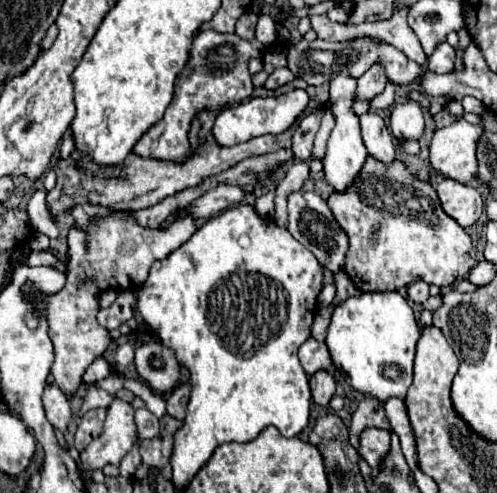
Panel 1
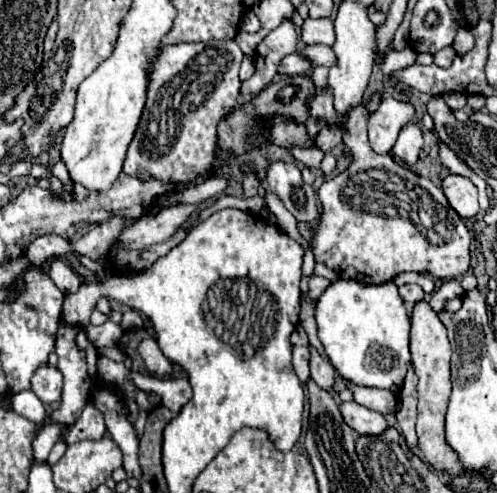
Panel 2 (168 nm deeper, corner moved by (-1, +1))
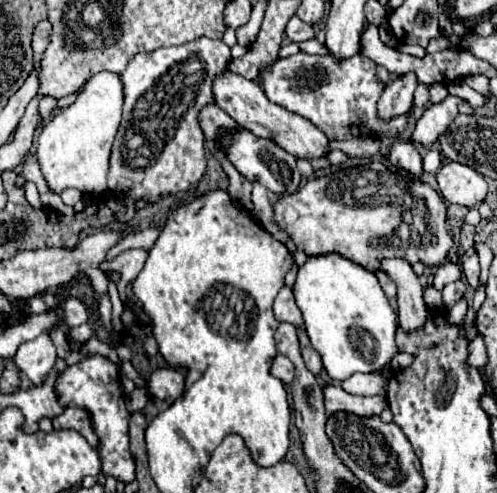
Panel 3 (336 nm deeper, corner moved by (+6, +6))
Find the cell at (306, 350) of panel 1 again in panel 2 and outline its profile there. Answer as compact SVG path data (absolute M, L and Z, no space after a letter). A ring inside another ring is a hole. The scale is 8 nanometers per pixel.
M294 346L292 364L294 364L294 372L298 374L298 378L300 378L302 384L306 384L308 378L310 378L308 362L310 362L310 348L308 346Z

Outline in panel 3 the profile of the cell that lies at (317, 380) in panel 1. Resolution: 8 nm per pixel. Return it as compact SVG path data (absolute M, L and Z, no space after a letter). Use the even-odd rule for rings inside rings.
M303 327L299 329L299 341L301 341L301 355L303 355L303 359L305 359L307 369L309 369L313 375L319 375L319 371L323 369L321 357L319 357L319 353L313 349L313 345L311 345L311 341L309 341L309 337L307 337L307 333L305 333Z

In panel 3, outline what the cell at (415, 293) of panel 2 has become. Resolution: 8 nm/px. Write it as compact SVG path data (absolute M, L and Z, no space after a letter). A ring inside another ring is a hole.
M377 269L375 271L375 275L377 275L377 279L379 279L379 283L381 283L381 287L383 287L383 291L385 291L385 295L389 297L389 299L393 299L395 297L395 293L397 293L397 287L395 287L395 283L381 271L381 269Z

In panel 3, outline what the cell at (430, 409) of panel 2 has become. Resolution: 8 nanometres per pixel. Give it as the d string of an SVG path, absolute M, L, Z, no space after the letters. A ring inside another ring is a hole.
M383 259L381 269L397 285L399 325L405 331L419 329L427 321L427 305L423 301L423 289L419 277L405 259Z

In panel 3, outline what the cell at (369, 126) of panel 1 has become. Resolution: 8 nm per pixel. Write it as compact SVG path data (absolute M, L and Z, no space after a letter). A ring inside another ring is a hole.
M405 73L397 77L393 83L385 87L385 93L381 95L381 101L377 105L379 117L389 119L401 113L407 113L413 105L413 91L417 87L415 73Z

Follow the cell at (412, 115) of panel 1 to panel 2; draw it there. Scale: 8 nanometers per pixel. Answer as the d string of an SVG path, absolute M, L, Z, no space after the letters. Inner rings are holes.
M406 124L400 130L400 136L392 148L392 156L402 160L404 164L414 164L418 160L418 152L422 148L422 130L418 124Z

